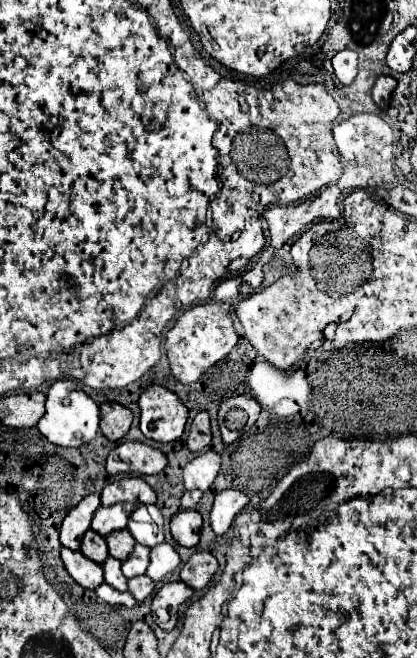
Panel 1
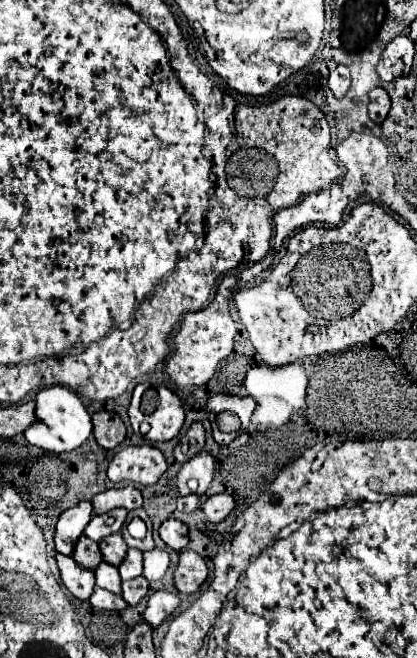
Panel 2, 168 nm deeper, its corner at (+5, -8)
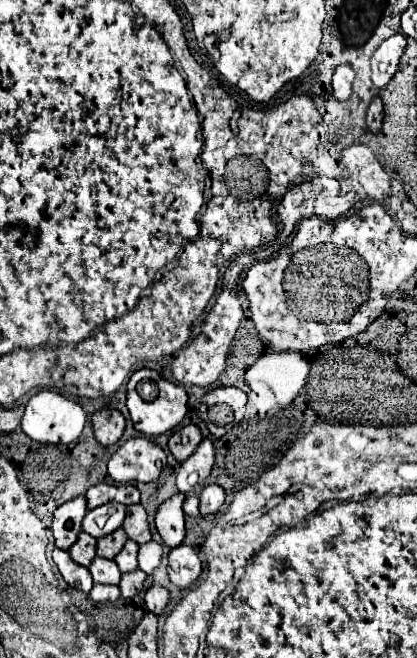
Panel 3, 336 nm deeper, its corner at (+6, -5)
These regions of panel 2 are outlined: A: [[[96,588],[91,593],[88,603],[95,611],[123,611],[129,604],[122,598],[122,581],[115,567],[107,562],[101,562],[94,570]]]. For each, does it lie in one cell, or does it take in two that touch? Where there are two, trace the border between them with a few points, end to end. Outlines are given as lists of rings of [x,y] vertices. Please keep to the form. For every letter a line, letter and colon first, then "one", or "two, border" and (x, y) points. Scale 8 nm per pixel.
A: two, border (96, 587), (103, 587), (121, 595)

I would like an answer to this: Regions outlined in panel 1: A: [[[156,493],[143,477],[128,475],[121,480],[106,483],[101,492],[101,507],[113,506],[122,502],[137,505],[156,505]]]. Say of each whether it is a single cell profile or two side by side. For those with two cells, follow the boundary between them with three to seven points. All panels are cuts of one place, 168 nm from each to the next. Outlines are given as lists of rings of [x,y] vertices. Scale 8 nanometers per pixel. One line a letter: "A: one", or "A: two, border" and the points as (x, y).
A: one

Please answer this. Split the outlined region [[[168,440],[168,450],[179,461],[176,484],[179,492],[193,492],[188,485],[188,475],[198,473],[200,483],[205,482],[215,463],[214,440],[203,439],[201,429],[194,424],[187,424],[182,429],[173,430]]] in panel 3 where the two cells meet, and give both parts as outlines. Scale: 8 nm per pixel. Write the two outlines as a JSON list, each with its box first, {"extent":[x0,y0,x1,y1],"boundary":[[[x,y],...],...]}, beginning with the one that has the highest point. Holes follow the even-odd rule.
[{"extent":[167,424,203,463],"boundary":[[[194,424],[173,430],[169,436],[167,449],[179,463],[186,461],[203,440],[201,429]]]},{"extent":[176,438,215,492],"boundary":[[[211,438],[203,439],[196,447],[196,450],[186,461],[179,463],[177,468],[176,484],[179,492],[193,492],[192,487],[188,485],[188,475],[190,473],[198,473],[200,475],[200,483],[205,482],[212,472],[215,463],[215,448],[214,440]]]}]

